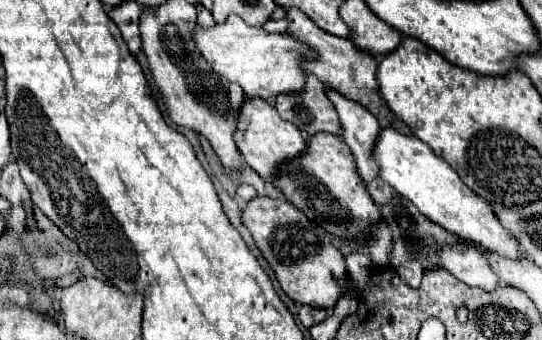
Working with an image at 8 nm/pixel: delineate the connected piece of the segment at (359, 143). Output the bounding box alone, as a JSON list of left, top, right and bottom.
[326,89,380,183]

